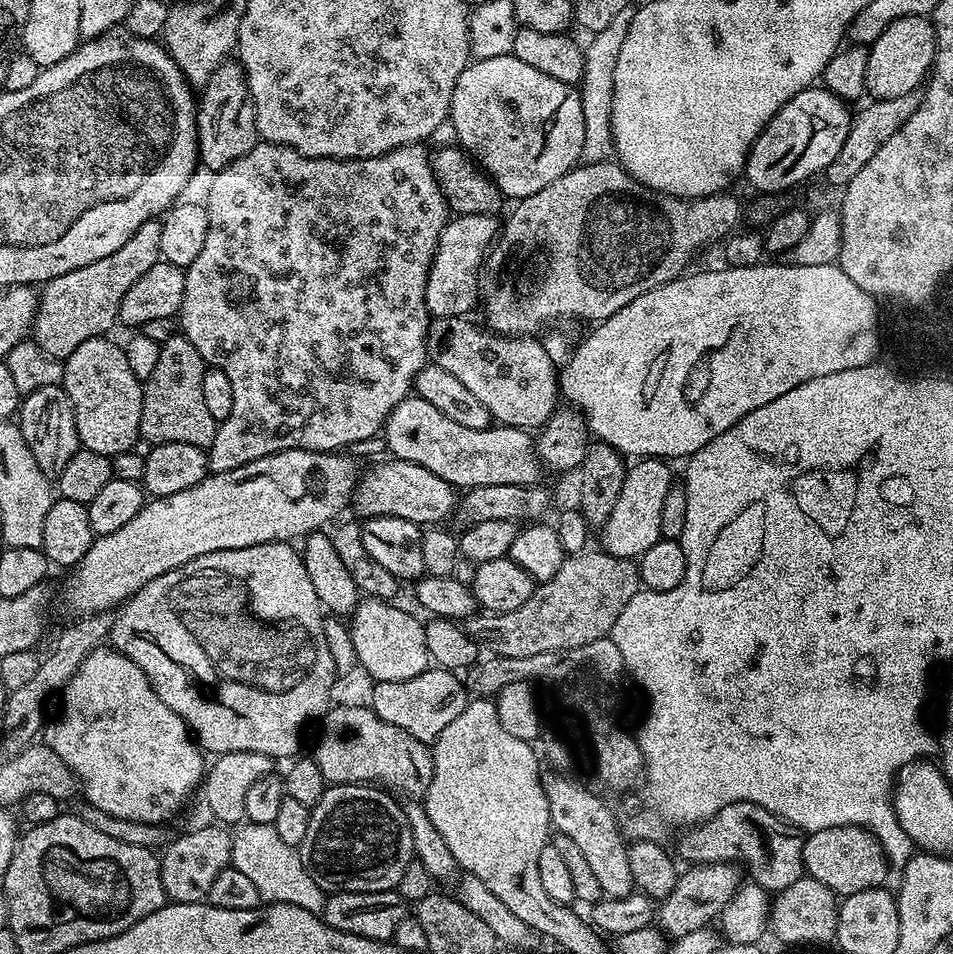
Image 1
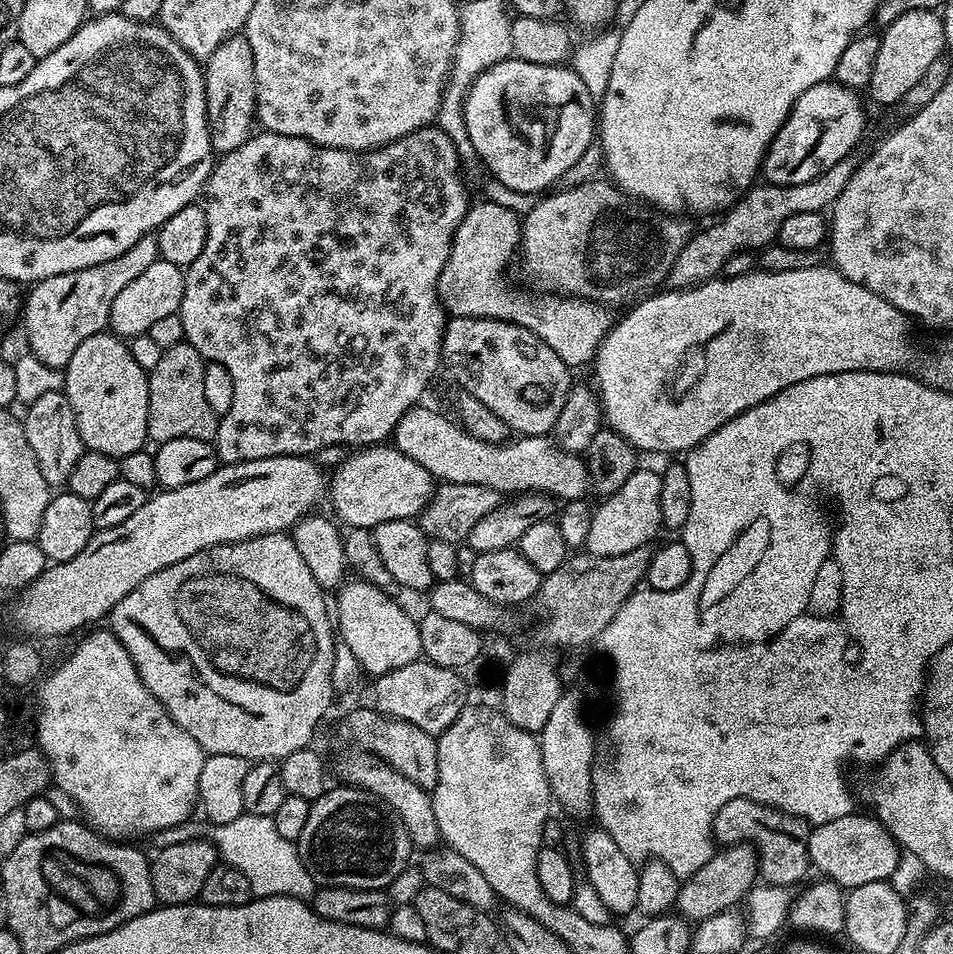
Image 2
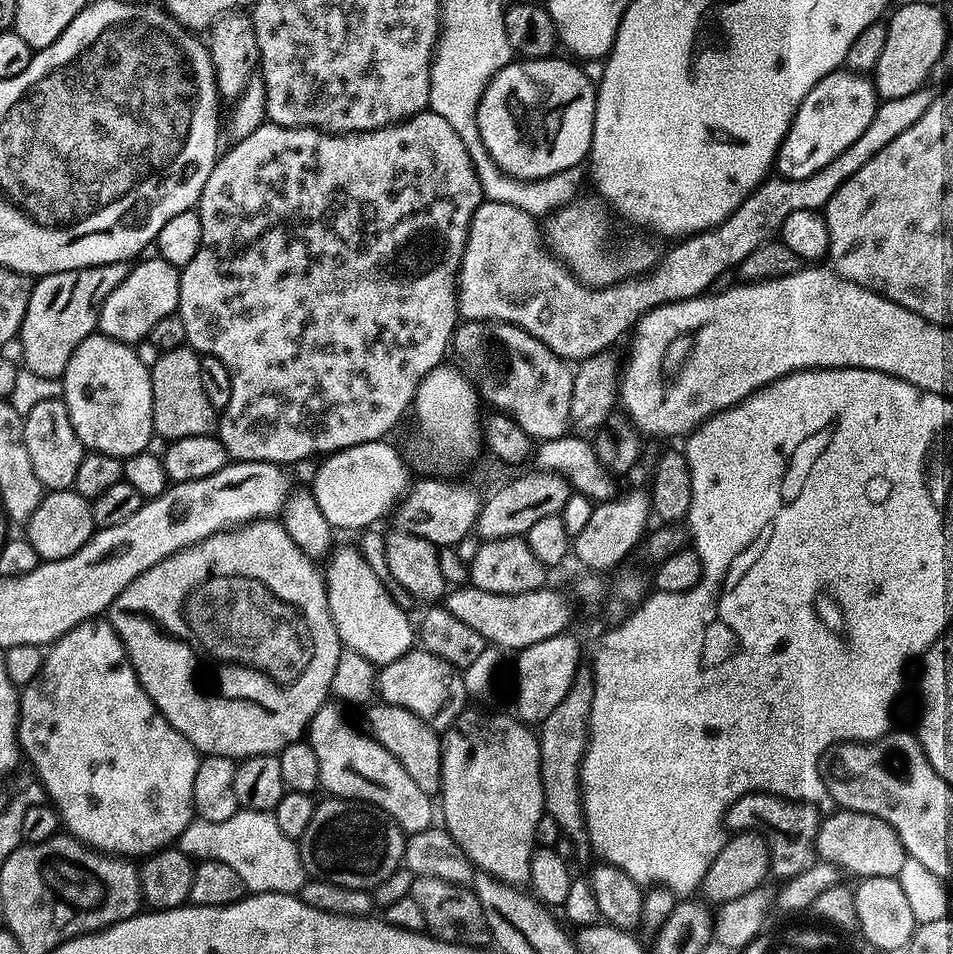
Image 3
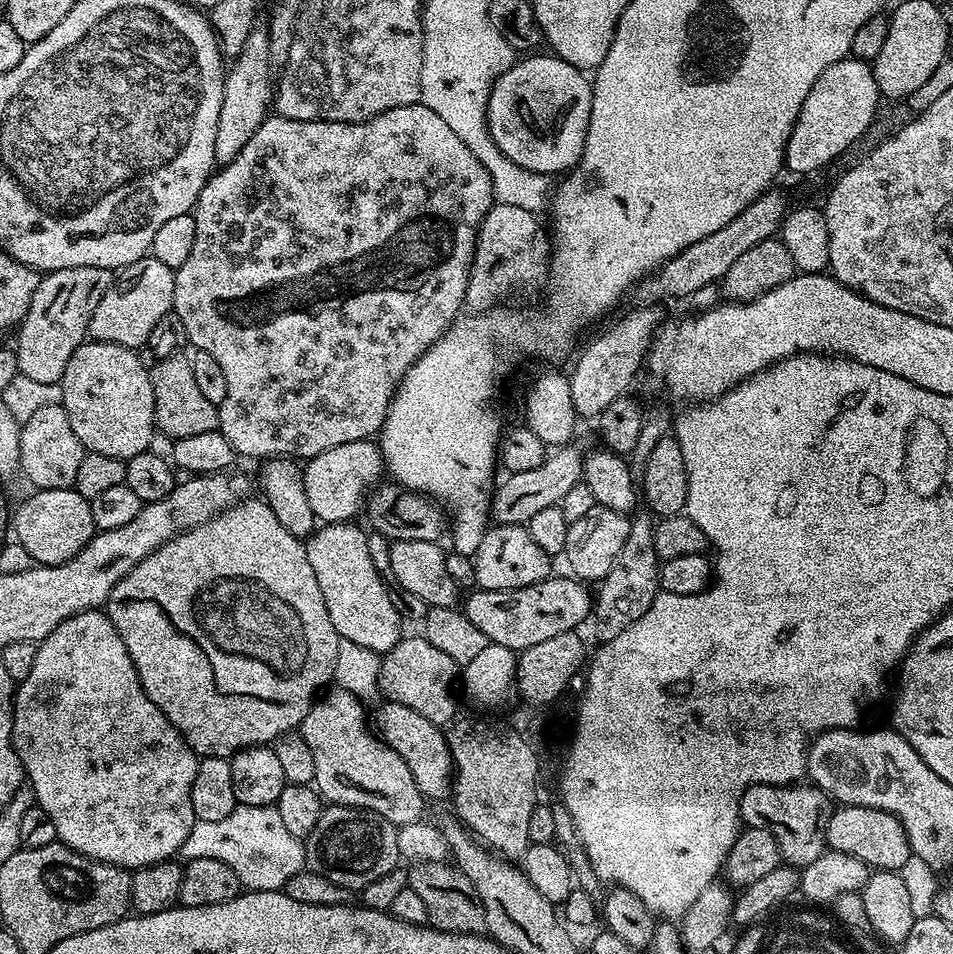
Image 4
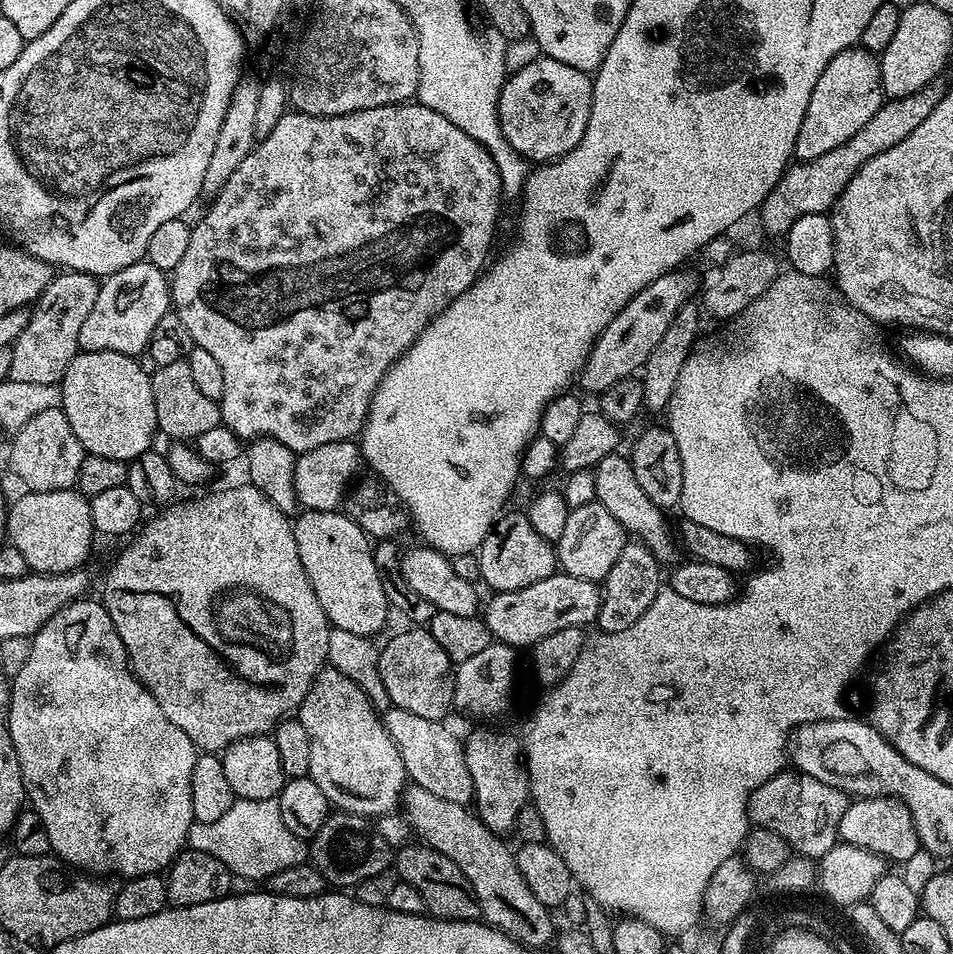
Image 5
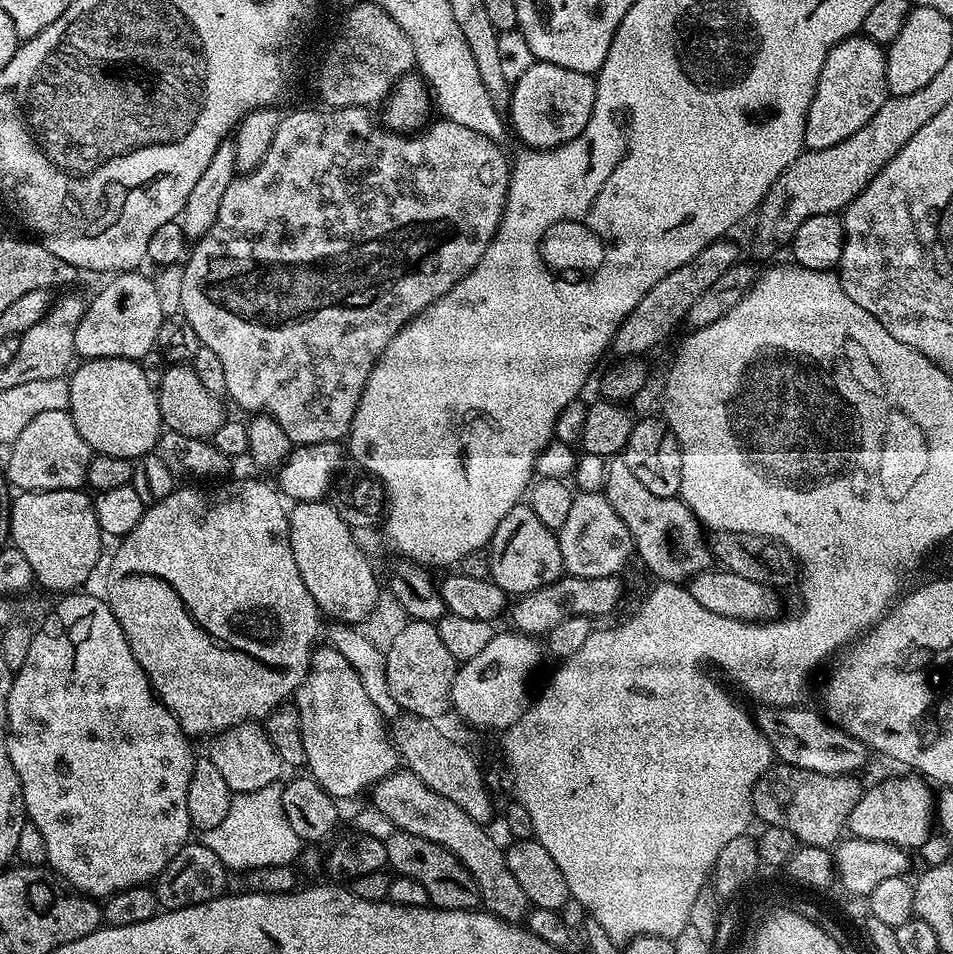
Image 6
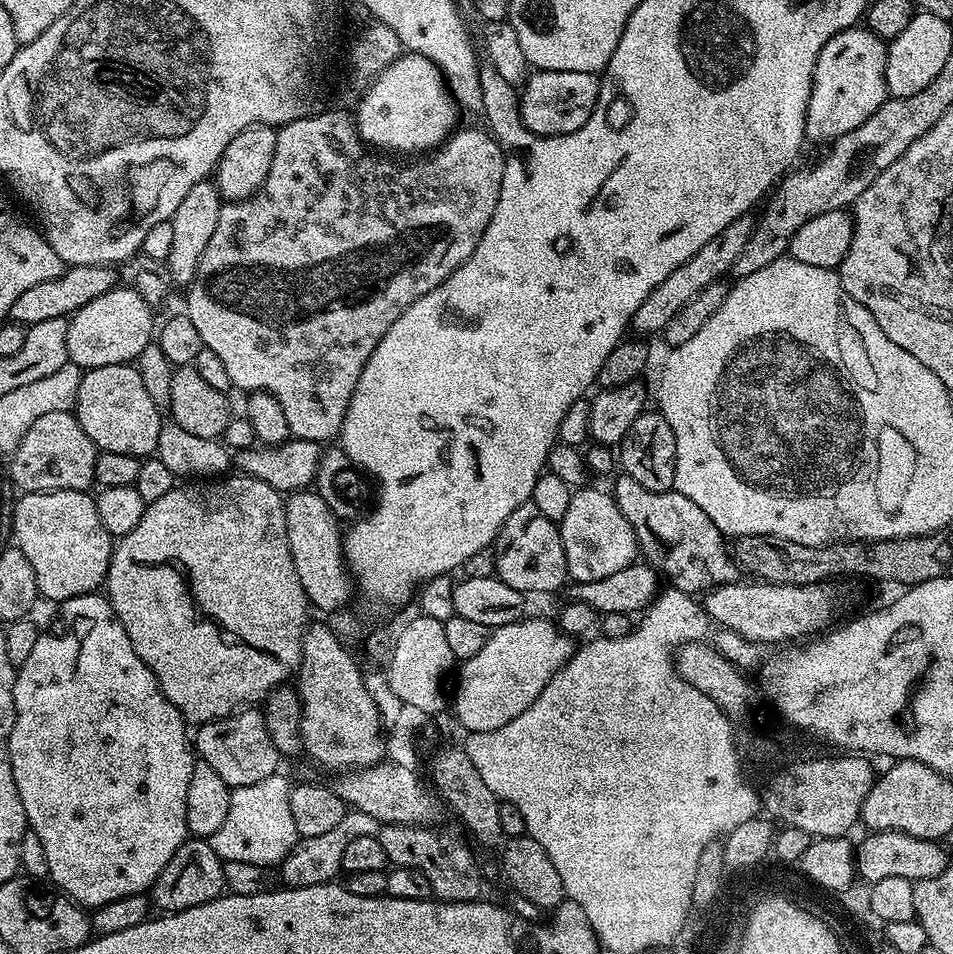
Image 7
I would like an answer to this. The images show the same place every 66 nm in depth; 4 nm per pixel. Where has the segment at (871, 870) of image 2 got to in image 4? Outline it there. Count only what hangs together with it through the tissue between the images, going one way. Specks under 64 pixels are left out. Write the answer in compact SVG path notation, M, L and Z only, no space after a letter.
M862 806L837 807L828 823L826 838L831 851L850 854L872 870L894 872L903 869L904 863L910 858L908 835L904 832L902 822L894 813L887 813L886 810Z

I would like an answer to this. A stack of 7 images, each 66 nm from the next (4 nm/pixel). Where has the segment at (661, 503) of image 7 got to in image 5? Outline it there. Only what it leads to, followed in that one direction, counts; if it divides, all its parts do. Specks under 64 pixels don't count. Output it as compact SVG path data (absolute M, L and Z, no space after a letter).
M619 451L611 452L602 462L598 462L594 469L596 473L596 503L606 506L614 518L624 527L625 533L631 534L637 541L643 543L653 552L656 560L664 566L677 563L678 540L674 535L674 528L668 525L665 509L659 508L650 498L646 498L646 490L638 486L634 478L632 461L627 455L620 456Z

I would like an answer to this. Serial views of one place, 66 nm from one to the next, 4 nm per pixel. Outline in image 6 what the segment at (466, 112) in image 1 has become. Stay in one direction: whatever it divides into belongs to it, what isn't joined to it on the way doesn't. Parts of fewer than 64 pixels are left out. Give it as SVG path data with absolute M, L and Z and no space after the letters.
M532 62L532 65L517 78L516 84L511 85L512 98L510 101L510 113L512 112L512 124L510 120L510 128L517 132L520 135L521 145L530 147L530 148L555 148L559 145L565 144L567 140L573 140L578 138L582 134L582 130L586 126L586 122L590 122L592 117L592 111L594 110L594 98L596 97L596 81L591 75L587 72L579 72L578 70L566 70L562 66L554 66L553 64L542 64L539 62Z

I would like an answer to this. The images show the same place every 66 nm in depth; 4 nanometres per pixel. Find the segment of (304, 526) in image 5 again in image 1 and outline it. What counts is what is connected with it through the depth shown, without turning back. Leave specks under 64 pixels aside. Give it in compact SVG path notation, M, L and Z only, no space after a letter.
M364 598L350 616L356 663L361 664L375 681L400 682L406 678L414 678L430 667L422 620L411 616L406 609L395 606L392 602Z

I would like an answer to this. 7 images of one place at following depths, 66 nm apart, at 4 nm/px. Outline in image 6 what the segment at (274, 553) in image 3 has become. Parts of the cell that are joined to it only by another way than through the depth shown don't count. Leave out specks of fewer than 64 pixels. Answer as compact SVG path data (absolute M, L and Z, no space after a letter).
M231 480L215 486L180 486L166 498L149 503L142 514L142 522L138 522L138 526L134 526L134 530L117 543L120 545L108 568L106 599L110 610L114 618L118 618L118 626L122 626L122 634L126 634L126 642L130 642L134 658L138 658L138 666L142 666L148 675L152 691L192 738L223 732L235 724L263 721L279 704L295 697L297 688L308 673L322 621L320 607L314 598L310 598L310 590L306 590L306 582L302 582L302 574L298 574L298 562L294 562L294 550L288 541L289 509L285 497L264 480Z

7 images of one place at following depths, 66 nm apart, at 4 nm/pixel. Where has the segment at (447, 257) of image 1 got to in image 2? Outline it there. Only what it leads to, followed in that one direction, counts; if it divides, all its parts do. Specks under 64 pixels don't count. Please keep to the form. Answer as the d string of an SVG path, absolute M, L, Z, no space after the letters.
M478 200L469 207L468 212L463 216L462 222L459 223L458 230L455 231L455 236L452 239L450 257L448 257L446 266L442 268L442 272L439 275L438 286L436 287L436 292L439 294L440 303L445 308L445 311L451 316L458 317L490 317L492 319L498 319L502 321L510 321L512 324L520 325L523 328L530 330L535 334L536 337L542 338L550 350L554 350L554 354L558 354L558 358L562 358L562 362L566 362L569 369L577 370L583 364L588 363L588 365L595 359L596 350L598 346L604 341L604 335L612 329L614 323L614 315L612 316L613 309L606 304L597 304L594 300L584 300L580 296L565 296L563 294L526 294L520 290L507 290L504 287L504 272L506 270L506 264L509 262L511 256L515 255L520 242L520 225L521 221L519 215L514 213L508 207L500 206L498 203L490 203L485 200Z

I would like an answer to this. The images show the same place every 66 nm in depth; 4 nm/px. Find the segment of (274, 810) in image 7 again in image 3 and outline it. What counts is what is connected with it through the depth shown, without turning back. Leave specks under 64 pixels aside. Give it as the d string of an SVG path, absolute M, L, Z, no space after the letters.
M245 808L237 810L226 822L210 822L193 819L182 830L178 841L180 851L201 860L226 862L242 878L245 889L254 892L290 892L299 893L306 883L304 865L300 862L300 849L297 841L291 840L278 827L275 811L263 812Z

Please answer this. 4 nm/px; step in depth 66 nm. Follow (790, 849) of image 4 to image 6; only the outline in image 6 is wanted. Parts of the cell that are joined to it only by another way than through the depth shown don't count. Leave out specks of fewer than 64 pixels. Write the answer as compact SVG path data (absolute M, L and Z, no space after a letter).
M776 762L752 787L752 811L767 827L790 830L801 845L831 849L845 835L850 814L860 801L862 787L856 779L855 775L831 776Z

